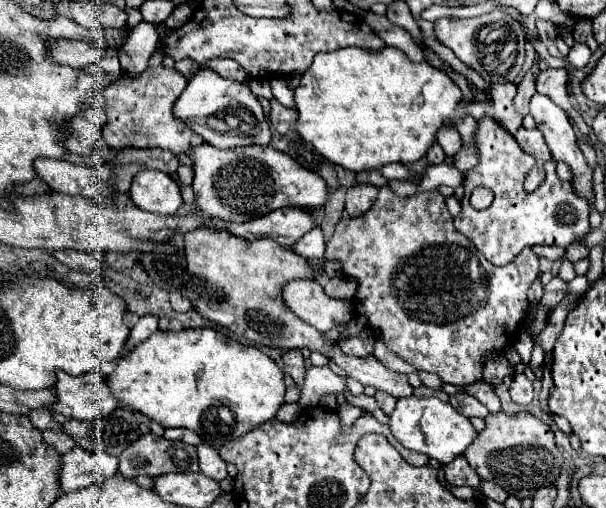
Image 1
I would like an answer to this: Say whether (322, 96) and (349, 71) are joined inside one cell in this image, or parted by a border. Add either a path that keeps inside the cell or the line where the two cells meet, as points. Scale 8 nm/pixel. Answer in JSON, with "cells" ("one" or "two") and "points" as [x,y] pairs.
{"cells":"one","points":[[341,89]]}

